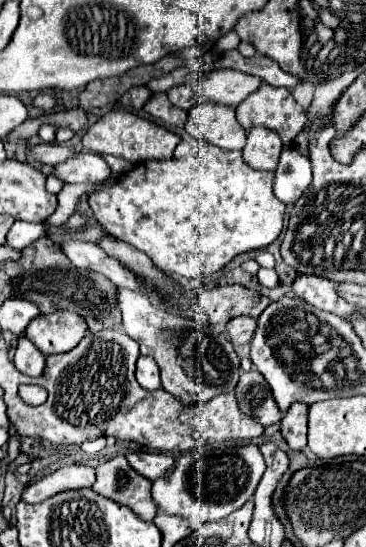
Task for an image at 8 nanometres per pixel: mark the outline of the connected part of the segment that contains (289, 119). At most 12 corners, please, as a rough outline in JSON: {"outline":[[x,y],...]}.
{"outline":[[265,83],[235,111],[245,131],[279,133],[289,147],[305,109],[289,89]]}

